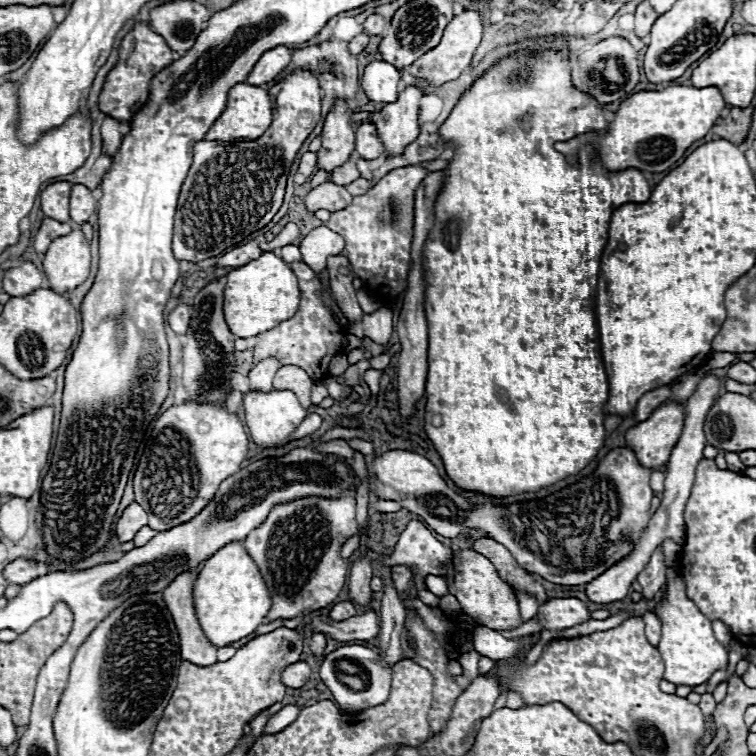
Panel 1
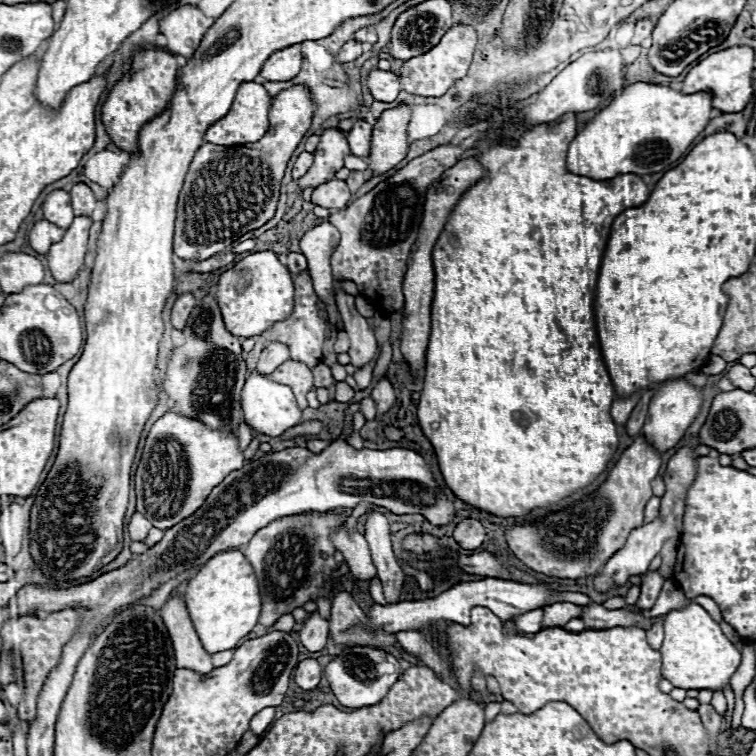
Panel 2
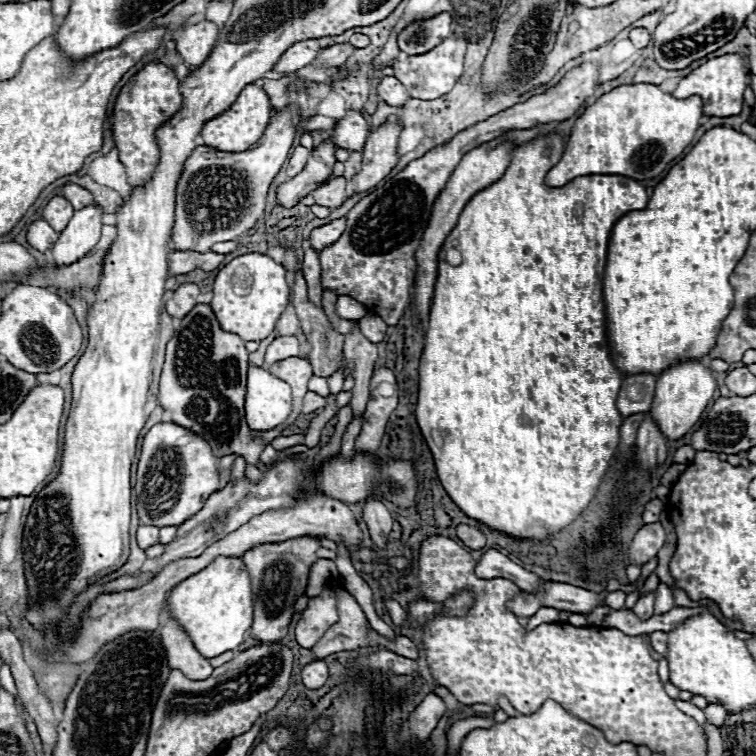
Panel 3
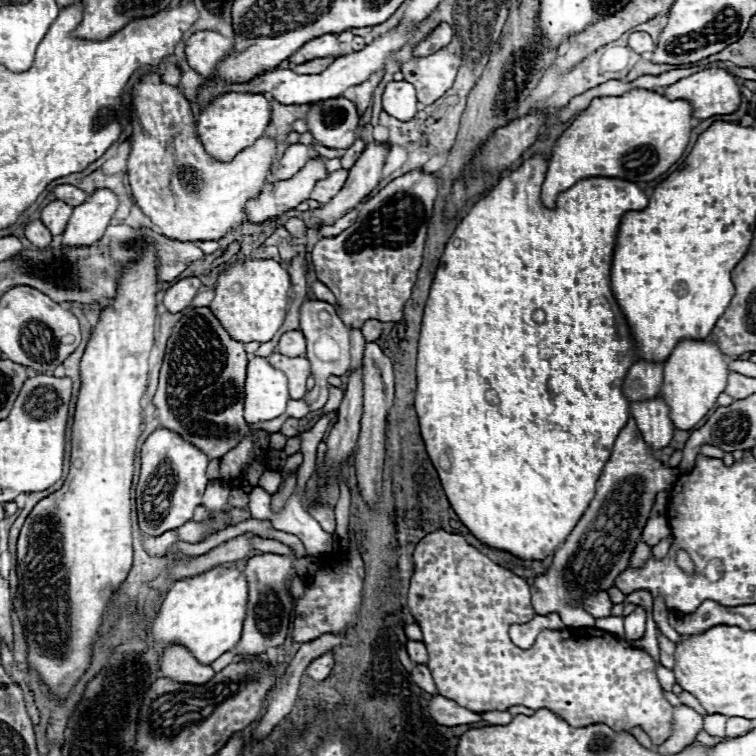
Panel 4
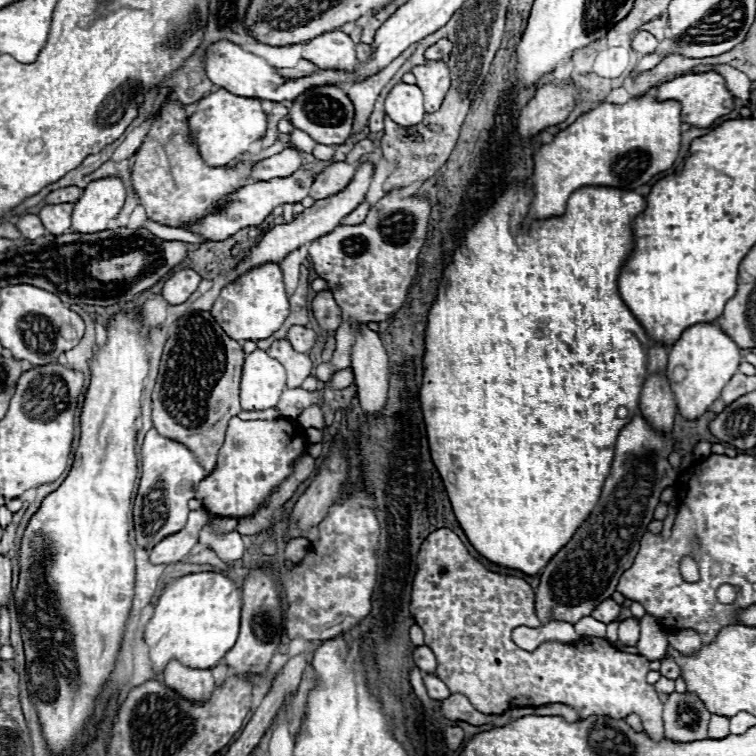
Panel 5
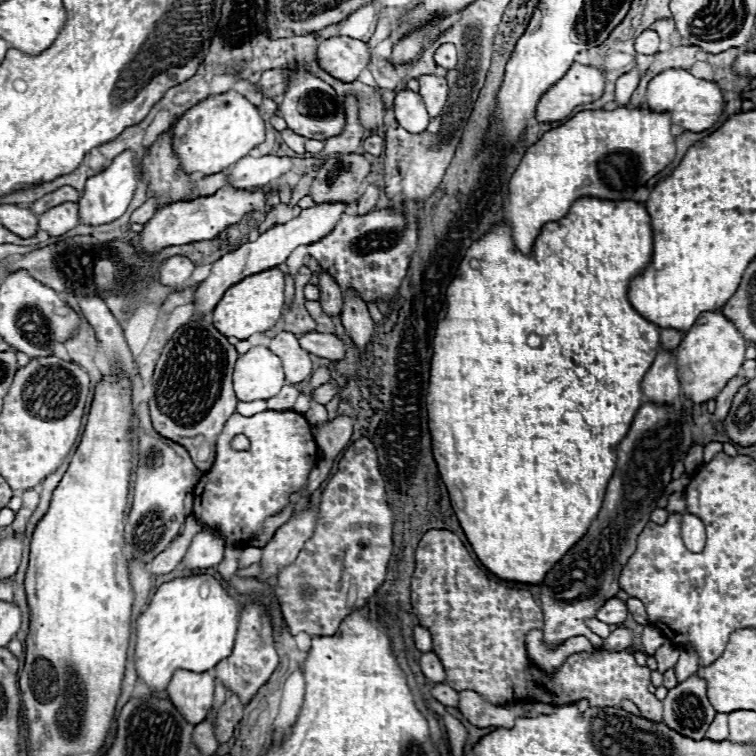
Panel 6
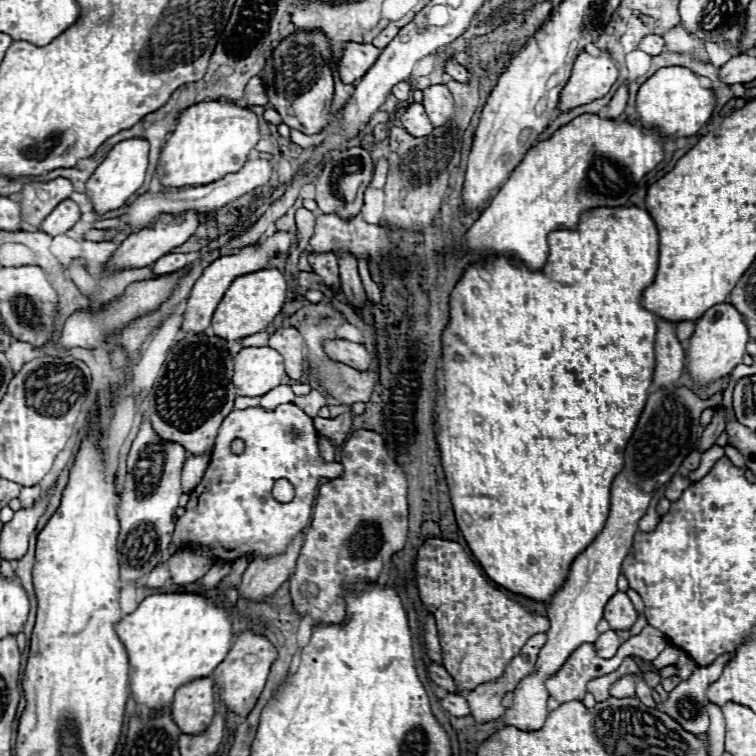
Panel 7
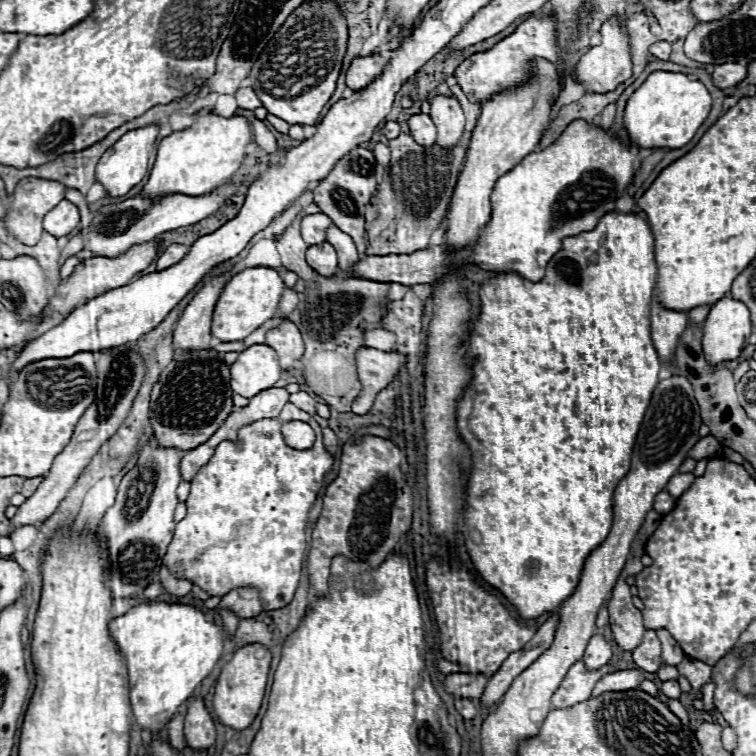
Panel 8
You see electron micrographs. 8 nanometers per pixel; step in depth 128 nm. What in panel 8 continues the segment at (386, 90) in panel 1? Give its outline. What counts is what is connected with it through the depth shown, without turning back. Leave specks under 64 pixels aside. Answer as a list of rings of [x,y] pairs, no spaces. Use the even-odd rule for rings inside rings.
[[[416,114],[408,120],[410,134],[420,146],[432,146],[436,144],[436,126],[426,114]]]

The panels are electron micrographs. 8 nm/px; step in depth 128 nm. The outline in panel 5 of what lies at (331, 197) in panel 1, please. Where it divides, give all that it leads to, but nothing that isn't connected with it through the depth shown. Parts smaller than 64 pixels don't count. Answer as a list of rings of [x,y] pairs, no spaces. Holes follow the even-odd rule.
[[[332,162],[328,164],[314,180],[312,188],[310,188],[310,196],[314,200],[322,200],[328,196],[334,196],[336,192],[344,190],[350,180],[356,174],[358,164],[348,164],[348,162]]]

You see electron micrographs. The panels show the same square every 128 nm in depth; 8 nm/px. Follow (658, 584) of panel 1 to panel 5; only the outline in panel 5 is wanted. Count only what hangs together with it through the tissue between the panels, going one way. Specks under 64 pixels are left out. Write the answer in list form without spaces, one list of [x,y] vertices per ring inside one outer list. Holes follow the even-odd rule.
[[[628,618],[618,626],[618,646],[636,646],[640,634],[640,622],[636,618]]]

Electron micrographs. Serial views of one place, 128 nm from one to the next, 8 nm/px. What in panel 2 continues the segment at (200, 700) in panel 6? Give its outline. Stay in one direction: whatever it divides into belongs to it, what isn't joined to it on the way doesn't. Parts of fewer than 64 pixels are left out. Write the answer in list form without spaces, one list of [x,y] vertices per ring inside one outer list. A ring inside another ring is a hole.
[[[182,596],[170,598],[166,602],[166,606],[162,608],[162,620],[168,628],[168,634],[174,646],[176,666],[194,670],[196,674],[208,674],[214,666],[212,666],[210,654],[202,648],[200,638],[196,636],[196,630],[186,612]]]

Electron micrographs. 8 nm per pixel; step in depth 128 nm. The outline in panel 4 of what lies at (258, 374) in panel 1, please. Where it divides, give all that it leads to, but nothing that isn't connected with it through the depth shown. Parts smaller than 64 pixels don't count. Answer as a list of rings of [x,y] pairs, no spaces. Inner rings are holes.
[[[290,330],[290,332],[282,334],[276,350],[286,356],[304,356],[306,354],[306,338],[300,330]]]

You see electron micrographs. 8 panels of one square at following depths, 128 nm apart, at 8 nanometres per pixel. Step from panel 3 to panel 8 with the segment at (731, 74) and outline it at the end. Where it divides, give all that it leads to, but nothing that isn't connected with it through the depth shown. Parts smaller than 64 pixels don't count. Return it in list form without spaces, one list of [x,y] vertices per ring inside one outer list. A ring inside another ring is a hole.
[[[652,72],[648,80],[638,90],[634,90],[634,94],[626,102],[624,130],[628,134],[630,144],[640,148],[682,148],[694,138],[702,122],[708,118],[710,104],[712,104],[712,98],[702,82],[680,72]]]

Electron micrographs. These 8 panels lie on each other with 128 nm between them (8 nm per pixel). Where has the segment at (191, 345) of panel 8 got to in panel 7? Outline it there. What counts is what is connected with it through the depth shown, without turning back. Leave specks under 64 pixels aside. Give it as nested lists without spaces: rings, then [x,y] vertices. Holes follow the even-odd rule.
[[[276,232],[262,246],[248,246],[248,248],[242,248],[238,254],[222,256],[216,262],[212,262],[204,270],[204,276],[200,276],[200,280],[192,288],[192,294],[190,294],[188,304],[186,304],[184,320],[182,320],[182,330],[188,332],[188,334],[206,334],[206,330],[210,326],[210,320],[212,320],[212,314],[214,314],[218,302],[222,300],[226,288],[232,284],[232,280],[238,278],[238,276],[242,276],[242,274],[248,274],[248,272],[264,270],[266,264],[270,262],[270,258],[274,258],[278,252],[286,252],[290,248],[290,244],[294,244],[294,236],[292,234],[288,234],[288,232]]]

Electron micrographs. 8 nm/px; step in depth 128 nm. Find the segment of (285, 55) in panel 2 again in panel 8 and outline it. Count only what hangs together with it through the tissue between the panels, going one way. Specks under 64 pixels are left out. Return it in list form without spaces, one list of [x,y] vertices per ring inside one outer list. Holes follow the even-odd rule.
[[[372,54],[372,56],[364,56],[364,58],[354,58],[348,72],[346,72],[346,84],[348,88],[352,88],[354,92],[366,88],[368,84],[372,84],[386,68],[386,58],[382,58],[380,54]]]

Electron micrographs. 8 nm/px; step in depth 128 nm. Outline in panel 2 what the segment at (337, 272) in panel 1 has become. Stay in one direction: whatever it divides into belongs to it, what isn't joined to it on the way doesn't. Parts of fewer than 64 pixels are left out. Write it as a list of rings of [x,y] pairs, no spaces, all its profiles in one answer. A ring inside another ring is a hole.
[[[336,290],[336,304],[340,310],[340,316],[344,320],[344,330],[350,340],[350,364],[356,368],[364,368],[374,360],[378,342],[374,332],[370,330],[370,324],[364,316],[360,316],[354,308],[354,296],[344,294],[342,290]]]

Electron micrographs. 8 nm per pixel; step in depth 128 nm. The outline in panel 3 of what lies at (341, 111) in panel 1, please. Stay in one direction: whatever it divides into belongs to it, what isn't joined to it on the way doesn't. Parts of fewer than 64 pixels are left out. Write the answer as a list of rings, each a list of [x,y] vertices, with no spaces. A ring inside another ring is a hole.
[[[326,140],[318,148],[314,148],[306,168],[298,176],[294,176],[278,186],[276,204],[284,206],[284,208],[292,208],[304,196],[308,196],[312,190],[316,190],[322,182],[326,182],[332,176],[332,166],[336,162],[334,150],[336,150],[336,146],[330,140]]]

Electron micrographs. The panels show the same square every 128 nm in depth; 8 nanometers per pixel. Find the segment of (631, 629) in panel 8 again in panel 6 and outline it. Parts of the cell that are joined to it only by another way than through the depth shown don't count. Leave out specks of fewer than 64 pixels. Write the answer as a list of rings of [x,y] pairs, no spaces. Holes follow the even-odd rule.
[[[620,598],[606,600],[606,604],[596,612],[596,618],[606,624],[622,624],[626,616],[628,616],[628,608],[626,608],[626,602]]]

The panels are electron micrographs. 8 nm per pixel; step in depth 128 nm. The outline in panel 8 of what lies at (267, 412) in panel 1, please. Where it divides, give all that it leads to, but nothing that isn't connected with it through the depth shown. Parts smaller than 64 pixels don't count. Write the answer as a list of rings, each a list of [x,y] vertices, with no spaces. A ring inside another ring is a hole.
[[[254,344],[240,352],[238,360],[230,366],[230,388],[244,398],[254,398],[258,392],[272,388],[280,372],[276,352],[266,344]]]

